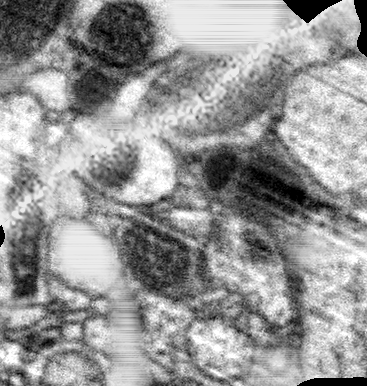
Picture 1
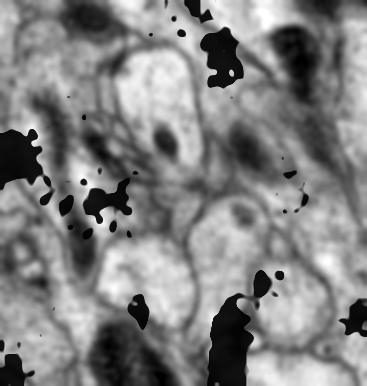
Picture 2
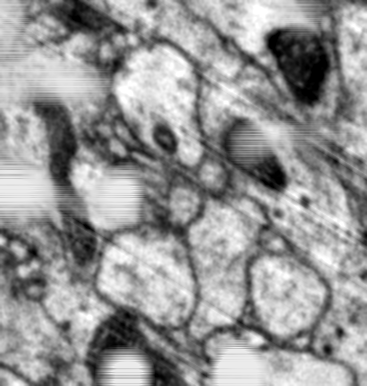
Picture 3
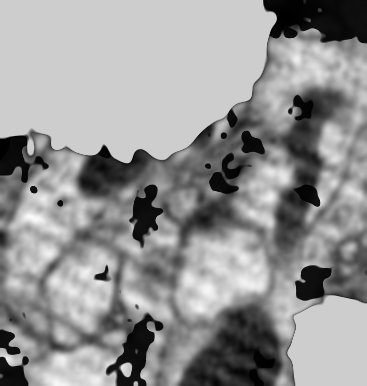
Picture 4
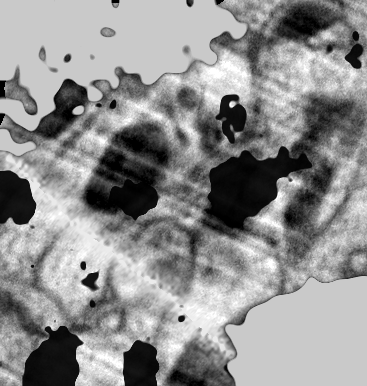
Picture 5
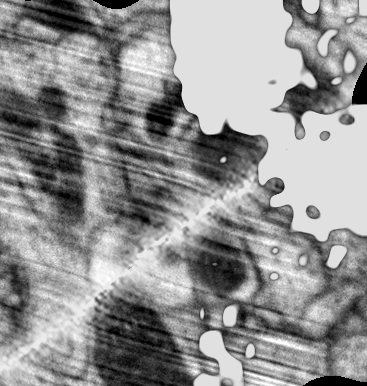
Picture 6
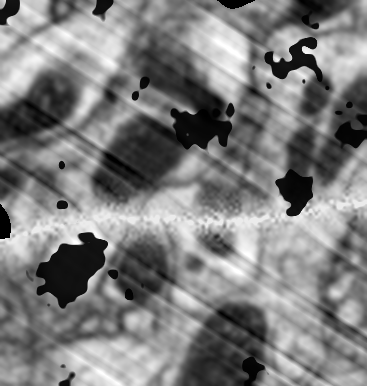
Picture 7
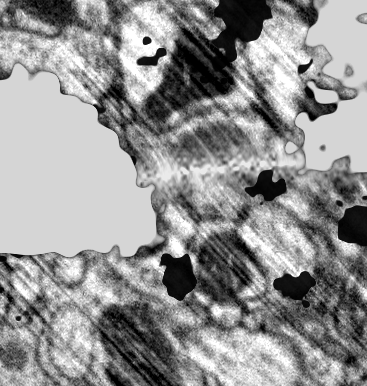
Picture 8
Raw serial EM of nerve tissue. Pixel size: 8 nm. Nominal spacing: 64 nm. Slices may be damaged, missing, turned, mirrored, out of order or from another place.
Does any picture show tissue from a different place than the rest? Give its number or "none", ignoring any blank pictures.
1

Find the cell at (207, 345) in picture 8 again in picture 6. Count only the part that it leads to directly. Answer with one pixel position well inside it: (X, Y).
(281, 371)

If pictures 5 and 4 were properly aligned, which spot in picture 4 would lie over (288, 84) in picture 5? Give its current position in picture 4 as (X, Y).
(279, 74)

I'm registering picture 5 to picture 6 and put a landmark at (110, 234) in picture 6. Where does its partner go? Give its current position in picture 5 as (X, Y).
(258, 237)

